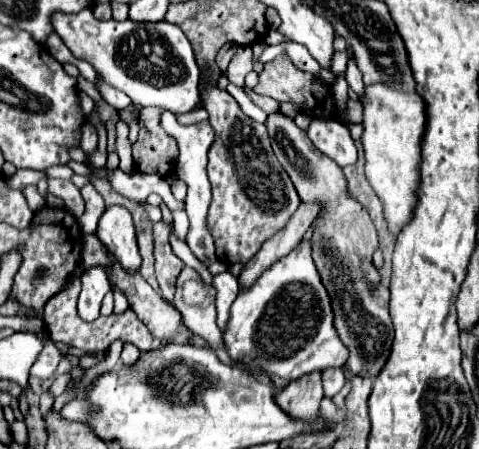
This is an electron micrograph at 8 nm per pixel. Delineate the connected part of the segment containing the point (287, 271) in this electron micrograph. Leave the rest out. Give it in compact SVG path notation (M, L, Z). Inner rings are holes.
M301 240L287 256L271 264L249 288L239 290L239 296L231 306L229 330L223 334L227 354L233 360L241 360L253 368L263 370L265 374L271 376L271 380L277 386L287 386L289 382L315 370L343 366L349 358L349 348L341 342L341 338L337 338L331 300L315 268L311 252L313 252L313 242Z

